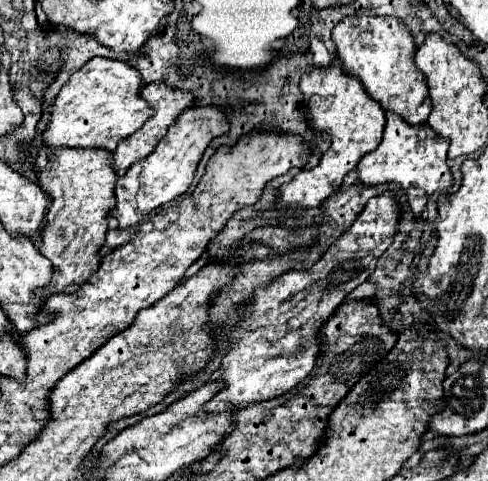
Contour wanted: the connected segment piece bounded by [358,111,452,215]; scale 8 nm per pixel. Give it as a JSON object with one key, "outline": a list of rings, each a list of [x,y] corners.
{"outline":[[[386,111],[386,127],[382,143],[360,159],[358,179],[364,185],[380,185],[380,183],[400,185],[408,195],[408,203],[414,215],[420,215],[422,209],[426,207],[430,193],[452,187],[452,175],[446,163],[448,143],[450,141],[446,141],[446,137],[434,133],[434,129],[430,129],[426,123],[410,125],[396,113]]]}

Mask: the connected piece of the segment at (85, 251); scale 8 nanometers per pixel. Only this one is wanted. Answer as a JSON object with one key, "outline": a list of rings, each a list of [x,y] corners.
{"outline":[[[42,145],[36,153],[34,169],[38,173],[38,185],[46,191],[52,189],[52,211],[48,213],[48,223],[44,227],[44,237],[40,243],[40,253],[48,257],[54,263],[54,275],[48,287],[38,291],[42,297],[50,297],[54,293],[64,293],[64,291],[74,291],[78,289],[100,265],[100,255],[98,251],[102,249],[106,241],[106,231],[108,231],[108,215],[114,209],[116,197],[114,197],[114,187],[116,187],[116,171],[112,169],[112,153],[106,149],[70,149],[70,147],[46,147]]]}

